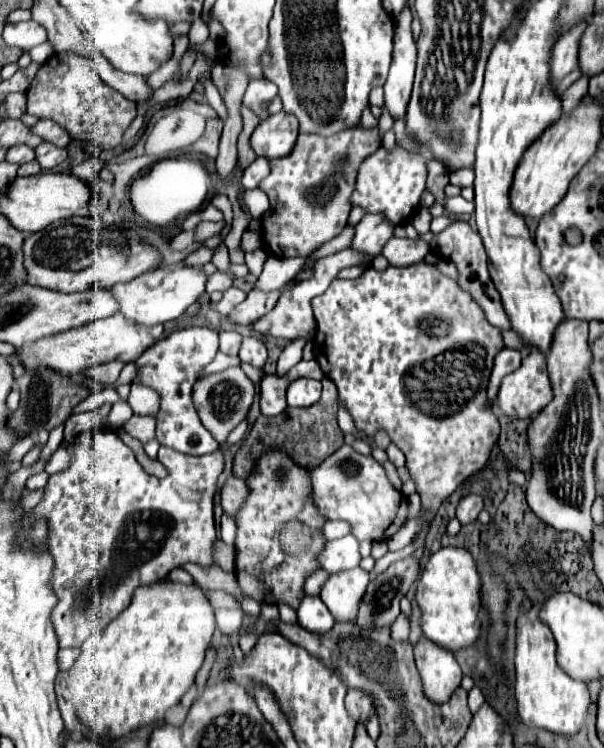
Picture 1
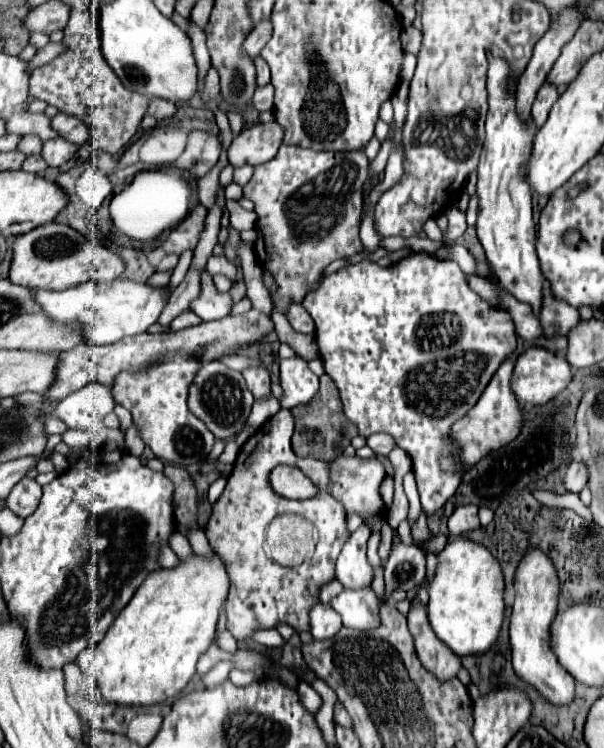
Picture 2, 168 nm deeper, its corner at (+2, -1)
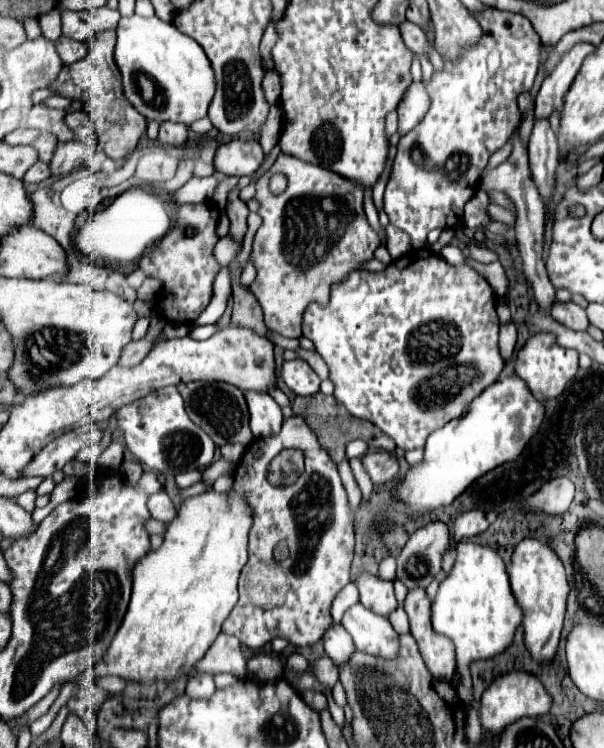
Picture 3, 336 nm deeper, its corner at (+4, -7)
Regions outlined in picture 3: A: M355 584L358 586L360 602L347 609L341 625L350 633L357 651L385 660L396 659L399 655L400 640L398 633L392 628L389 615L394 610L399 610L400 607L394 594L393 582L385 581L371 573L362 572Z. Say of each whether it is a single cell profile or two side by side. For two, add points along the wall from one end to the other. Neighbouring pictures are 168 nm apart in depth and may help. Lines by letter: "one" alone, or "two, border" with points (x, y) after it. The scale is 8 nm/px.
A: two, border (360, 601), (365, 608), (369, 608), (375, 614), (388, 619)

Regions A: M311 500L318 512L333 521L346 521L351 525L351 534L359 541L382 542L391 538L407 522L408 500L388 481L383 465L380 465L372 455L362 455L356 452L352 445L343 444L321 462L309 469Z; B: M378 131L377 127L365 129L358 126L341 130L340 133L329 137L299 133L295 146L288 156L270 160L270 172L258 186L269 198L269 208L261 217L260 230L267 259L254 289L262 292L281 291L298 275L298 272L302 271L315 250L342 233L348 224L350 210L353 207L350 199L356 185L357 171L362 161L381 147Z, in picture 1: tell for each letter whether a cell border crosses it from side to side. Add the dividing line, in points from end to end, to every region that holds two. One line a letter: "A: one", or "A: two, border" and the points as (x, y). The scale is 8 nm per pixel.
A: one
B: two, border (267, 255), (290, 258), (297, 256), (307, 259)

